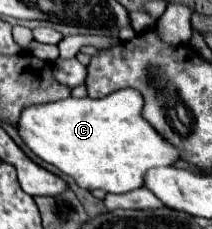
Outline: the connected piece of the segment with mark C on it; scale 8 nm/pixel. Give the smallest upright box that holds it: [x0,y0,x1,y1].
[17,89,179,193]

